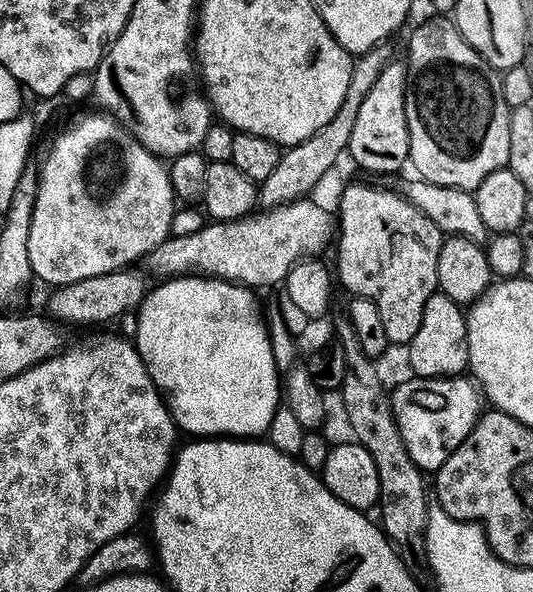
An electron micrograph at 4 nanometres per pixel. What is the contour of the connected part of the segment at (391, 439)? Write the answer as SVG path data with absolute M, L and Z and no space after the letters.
M340 316L337 320L336 334L340 347L346 352L346 380L340 385L338 397L344 401L344 414L352 425L351 437L366 447L378 470L379 525L409 570L417 576L423 575L422 572L428 570L428 560L422 539L428 527L430 509L430 490L424 487L425 471L420 470L418 464L414 464L410 458L410 452L402 440L402 432L398 432L398 424L394 420L389 391L384 391L384 382L376 371L377 363L362 352L358 336L347 317Z

